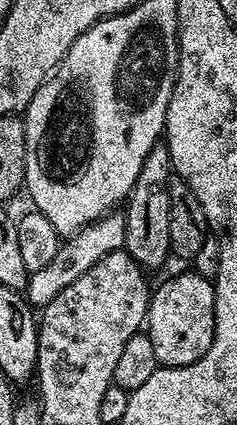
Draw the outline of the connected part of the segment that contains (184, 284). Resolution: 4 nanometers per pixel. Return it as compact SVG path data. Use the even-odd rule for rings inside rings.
M188 269L181 275L172 275L160 288L151 292L148 300L148 317L146 334L150 337L150 345L154 345L154 357L162 367L185 367L198 361L210 349L214 341L214 305L216 304L216 289L213 280L196 274Z

